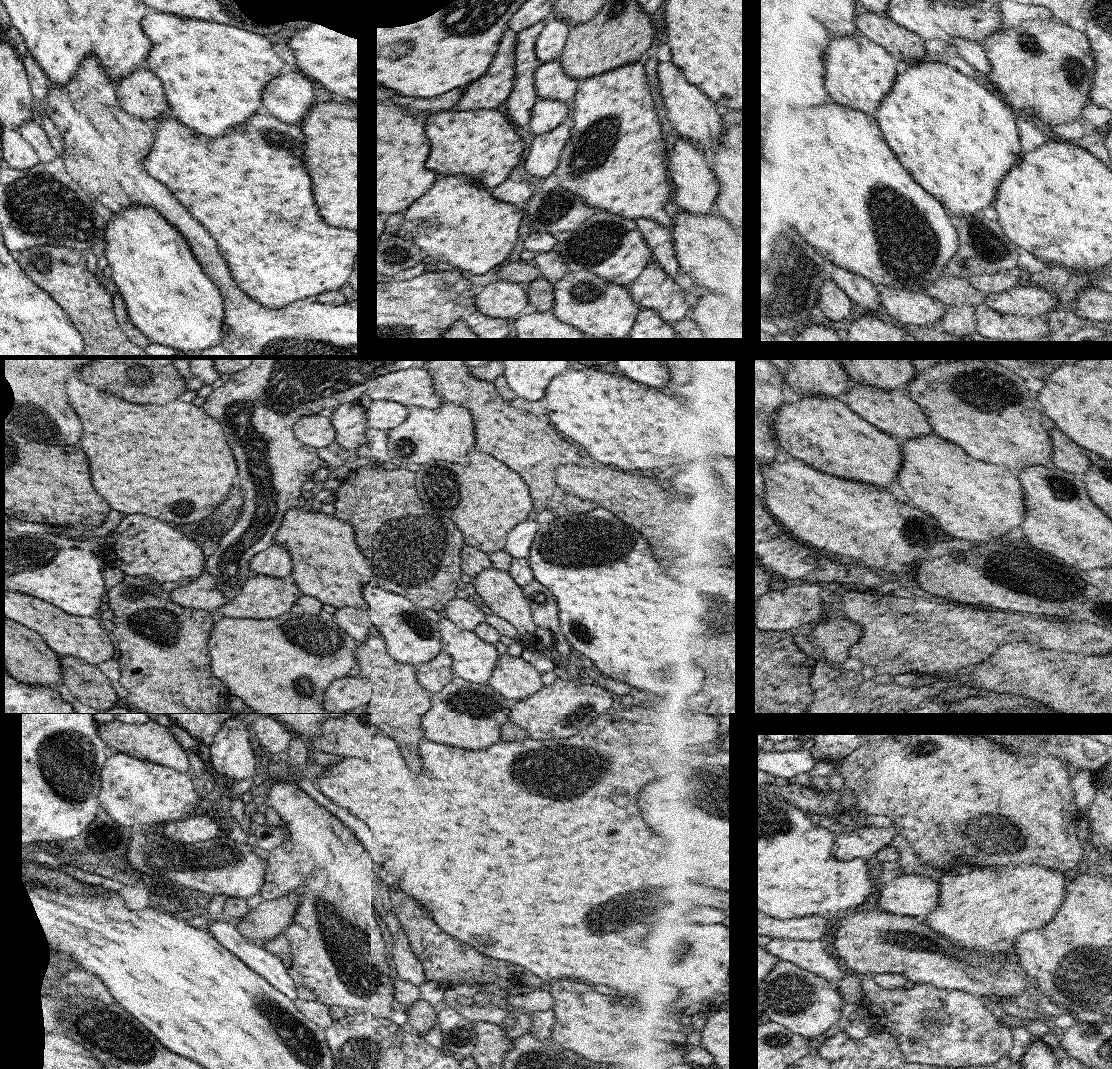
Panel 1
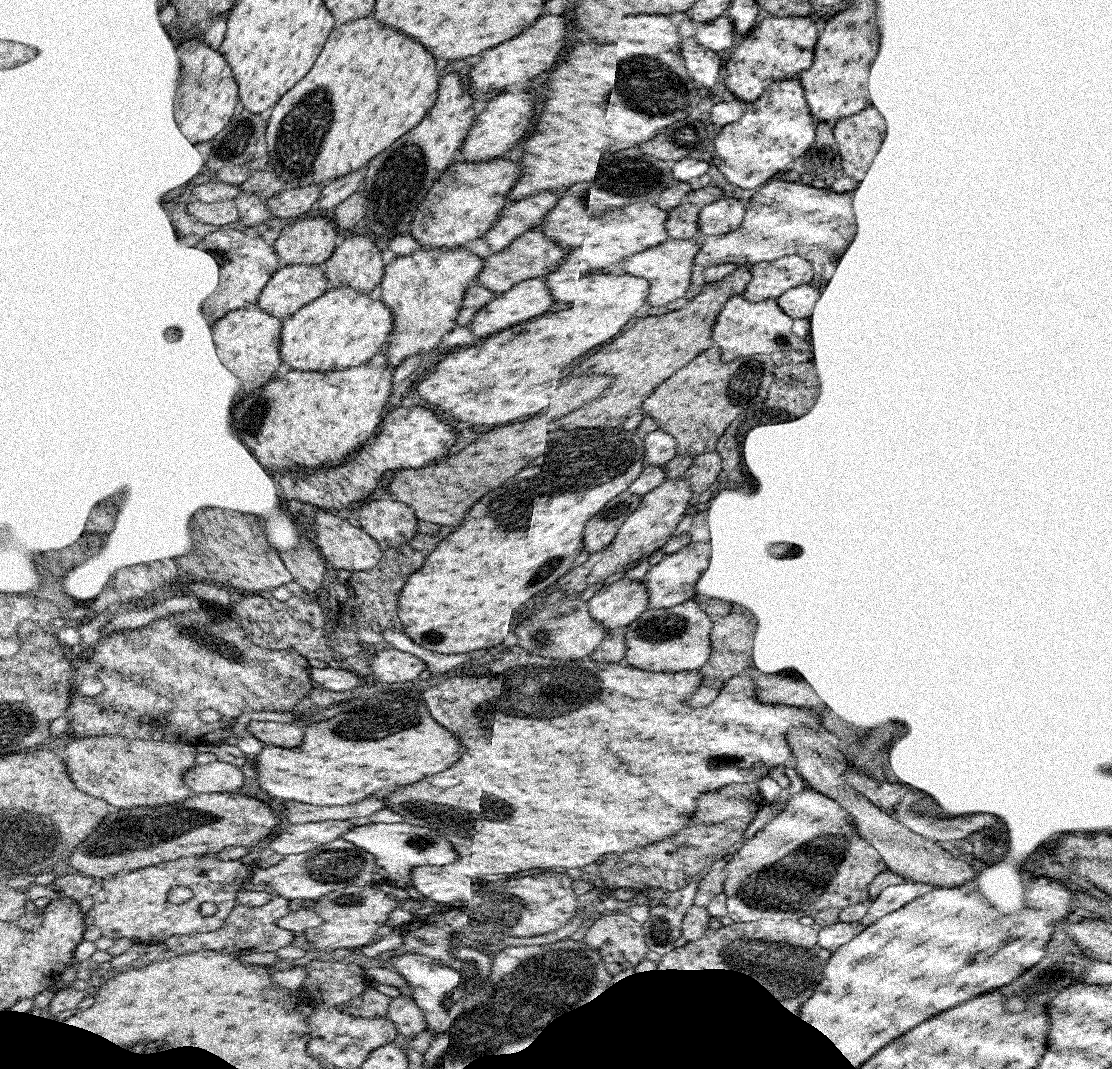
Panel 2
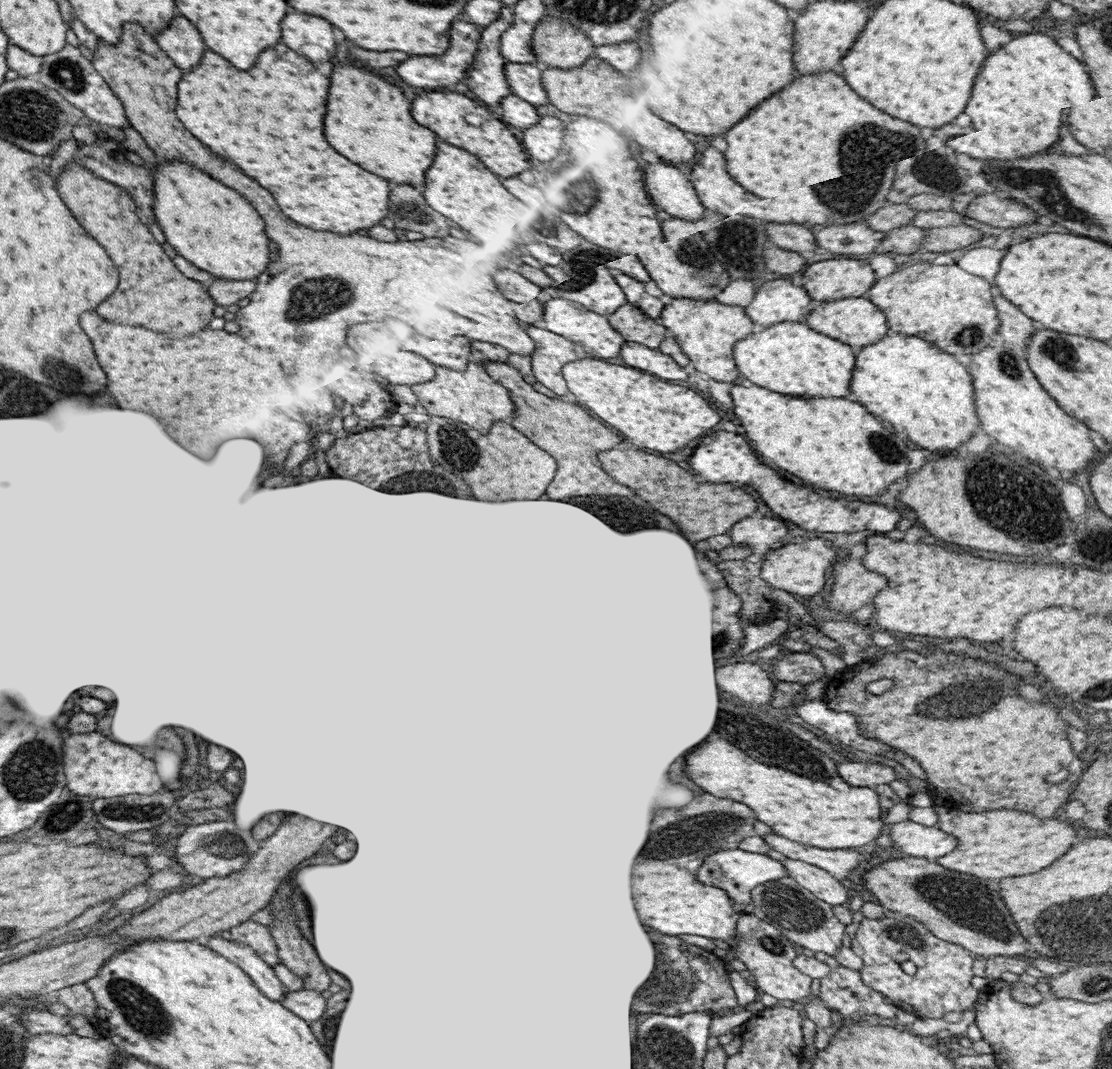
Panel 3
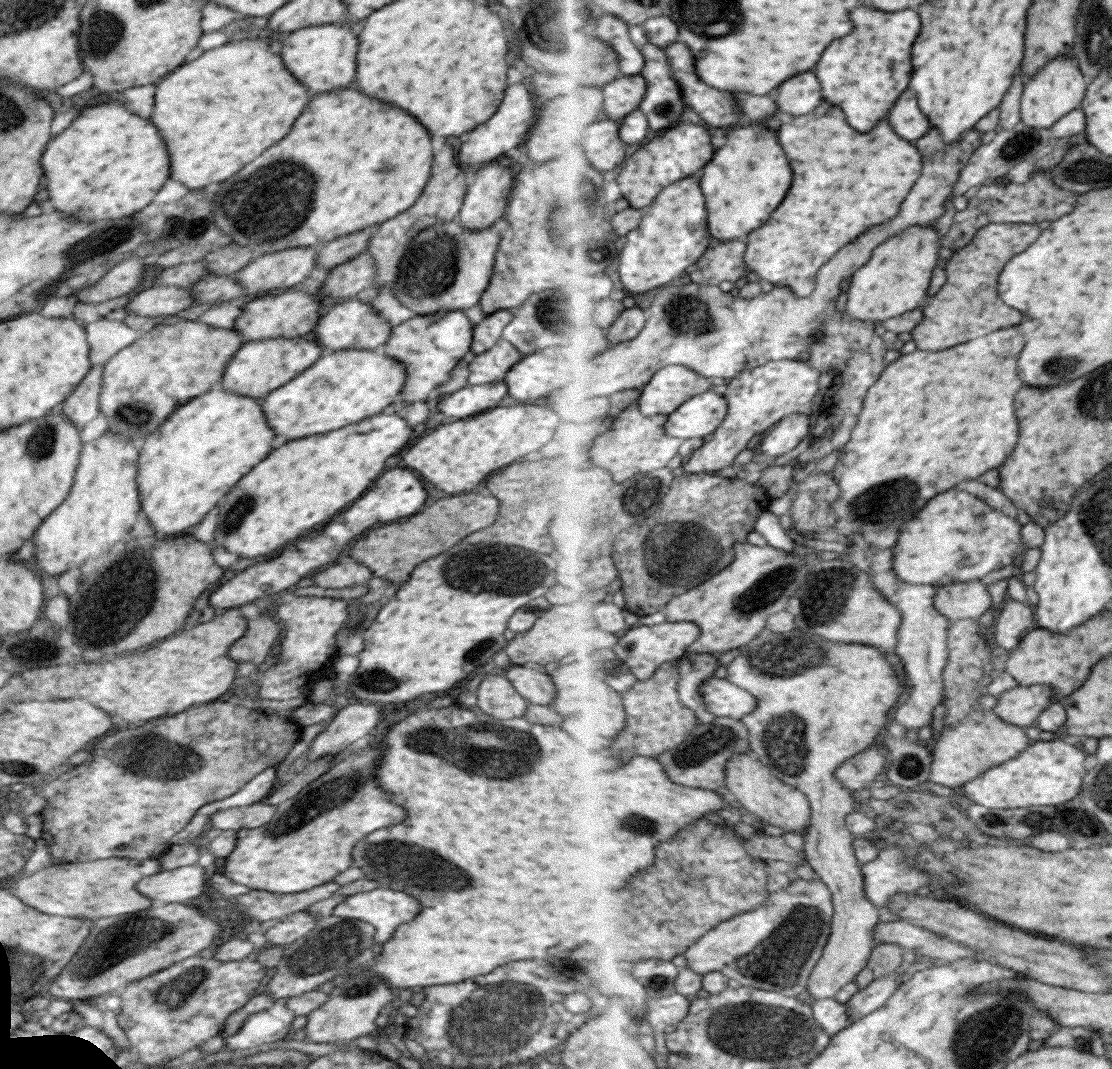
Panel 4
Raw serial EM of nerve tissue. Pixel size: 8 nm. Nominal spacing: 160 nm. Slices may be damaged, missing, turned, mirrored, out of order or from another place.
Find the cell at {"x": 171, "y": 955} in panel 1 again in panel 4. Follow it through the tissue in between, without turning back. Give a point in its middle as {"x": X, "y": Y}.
{"x": 933, "y": 1037}

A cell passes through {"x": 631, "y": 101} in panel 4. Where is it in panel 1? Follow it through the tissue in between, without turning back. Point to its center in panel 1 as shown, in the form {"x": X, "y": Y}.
{"x": 551, "y": 84}

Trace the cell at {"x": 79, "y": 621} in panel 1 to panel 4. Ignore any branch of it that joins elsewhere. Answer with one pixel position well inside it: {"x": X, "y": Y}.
{"x": 1064, "y": 662}

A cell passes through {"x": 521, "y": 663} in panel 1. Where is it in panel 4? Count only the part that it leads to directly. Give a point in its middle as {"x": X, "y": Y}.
{"x": 537, "y": 688}

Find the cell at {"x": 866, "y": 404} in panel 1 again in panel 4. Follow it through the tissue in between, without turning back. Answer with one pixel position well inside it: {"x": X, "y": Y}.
{"x": 268, "y": 365}

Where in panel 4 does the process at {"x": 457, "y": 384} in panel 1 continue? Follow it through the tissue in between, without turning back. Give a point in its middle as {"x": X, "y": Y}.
{"x": 533, "y": 493}

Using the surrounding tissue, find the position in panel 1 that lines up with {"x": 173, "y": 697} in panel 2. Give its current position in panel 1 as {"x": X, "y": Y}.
{"x": 987, "y": 804}

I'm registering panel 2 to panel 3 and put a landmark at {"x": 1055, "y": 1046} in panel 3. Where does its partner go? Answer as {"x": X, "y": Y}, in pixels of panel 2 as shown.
{"x": 0, "y": 961}

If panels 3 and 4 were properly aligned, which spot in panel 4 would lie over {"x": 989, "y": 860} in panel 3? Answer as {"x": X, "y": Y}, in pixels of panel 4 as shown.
{"x": 113, "y": 904}

